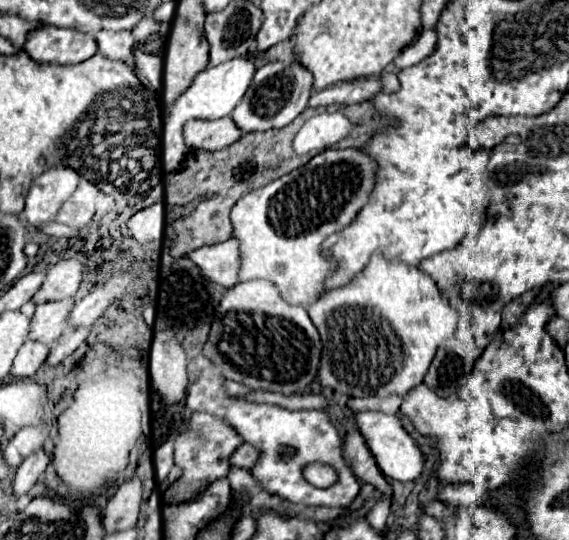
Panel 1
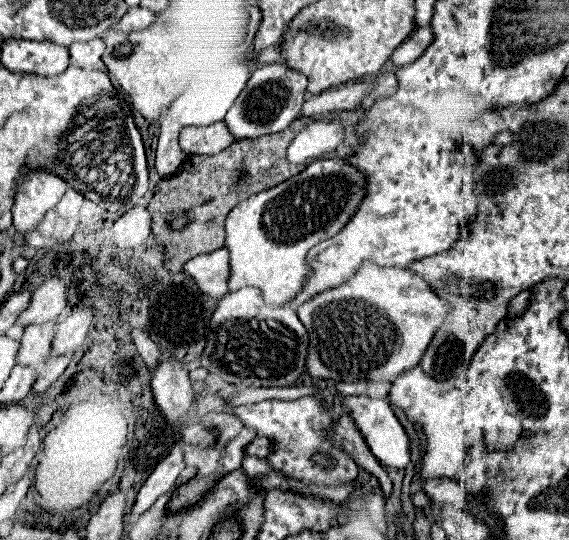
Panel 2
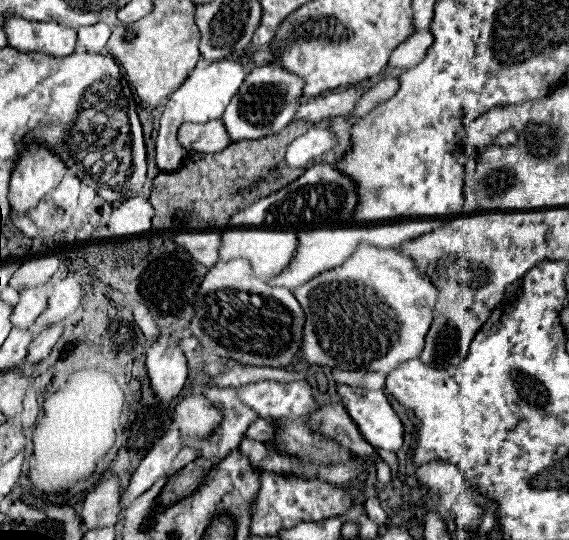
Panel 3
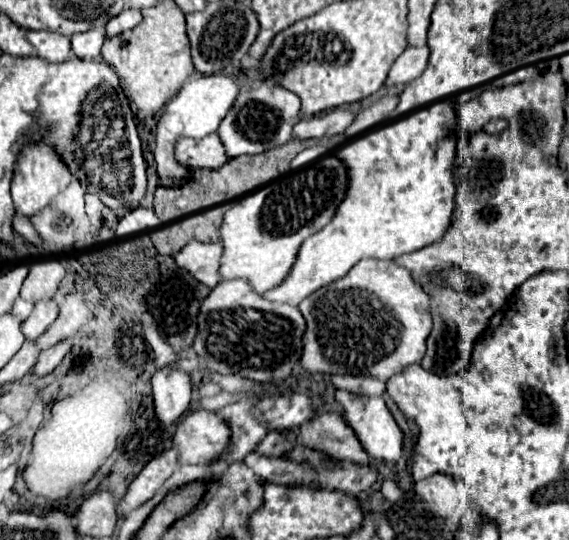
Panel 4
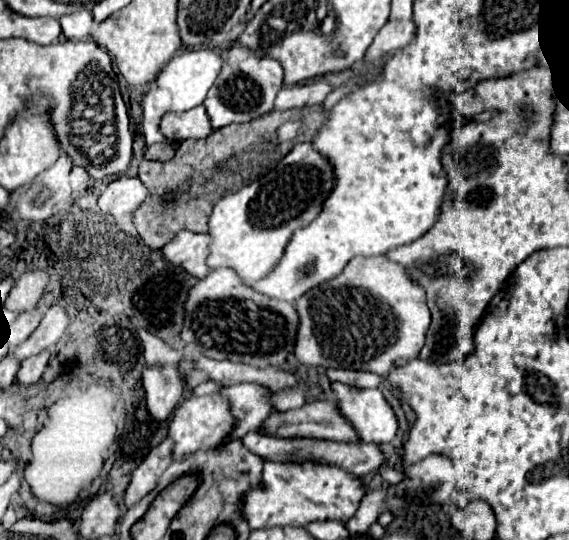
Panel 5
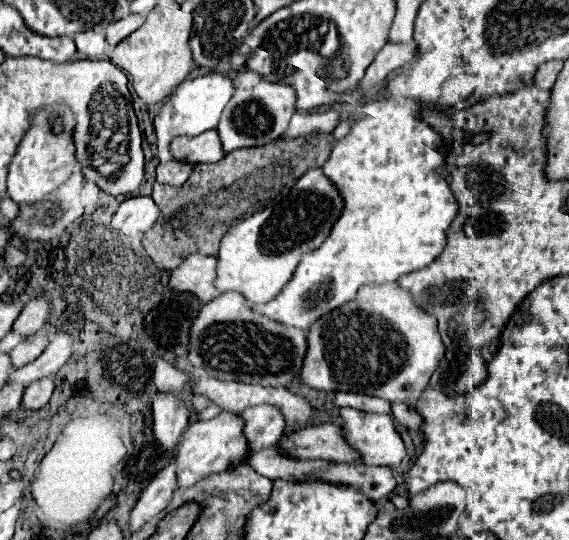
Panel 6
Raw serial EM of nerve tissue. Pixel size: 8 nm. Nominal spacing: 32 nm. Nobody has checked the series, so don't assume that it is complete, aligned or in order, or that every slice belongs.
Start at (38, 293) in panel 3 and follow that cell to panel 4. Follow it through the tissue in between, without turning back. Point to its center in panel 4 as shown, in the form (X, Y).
(46, 312)

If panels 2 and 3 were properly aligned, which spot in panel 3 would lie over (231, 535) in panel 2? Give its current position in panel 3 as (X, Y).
(228, 525)

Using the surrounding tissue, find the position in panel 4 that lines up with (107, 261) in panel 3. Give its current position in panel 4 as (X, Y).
(115, 274)

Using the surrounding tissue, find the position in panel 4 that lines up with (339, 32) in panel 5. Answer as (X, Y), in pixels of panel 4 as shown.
(353, 65)

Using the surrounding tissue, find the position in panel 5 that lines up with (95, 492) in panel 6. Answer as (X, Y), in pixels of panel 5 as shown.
(86, 471)

